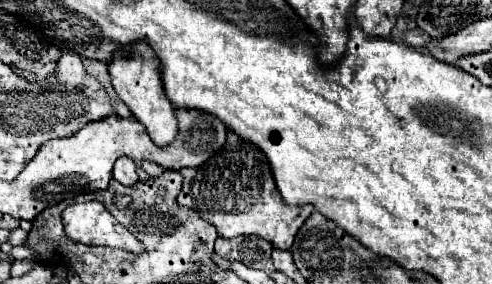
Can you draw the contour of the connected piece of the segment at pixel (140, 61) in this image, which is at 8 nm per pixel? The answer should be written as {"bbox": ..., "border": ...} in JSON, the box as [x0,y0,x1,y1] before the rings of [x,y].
{"bbox":[108,42,178,148],"border":[[[138,42],[130,48],[128,58],[124,58],[122,54],[118,54],[114,58],[116,60],[110,62],[108,72],[110,72],[112,86],[114,86],[116,94],[130,108],[134,118],[140,124],[146,126],[146,132],[156,146],[164,148],[164,146],[172,144],[176,134],[178,134],[178,120],[176,120],[176,114],[174,114],[174,108],[172,108],[170,100],[164,94],[162,80],[160,80],[160,70],[158,70],[160,64],[158,64],[152,48],[148,48],[148,44],[144,44],[144,42]]]}

